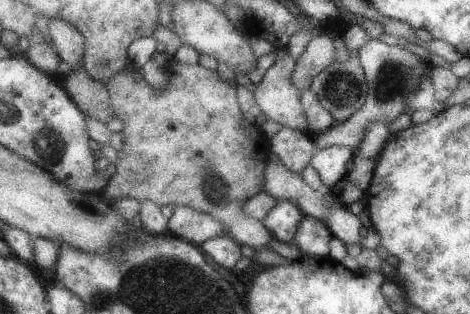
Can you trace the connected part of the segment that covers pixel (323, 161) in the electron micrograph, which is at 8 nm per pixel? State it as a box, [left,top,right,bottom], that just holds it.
[309,145,353,190]

